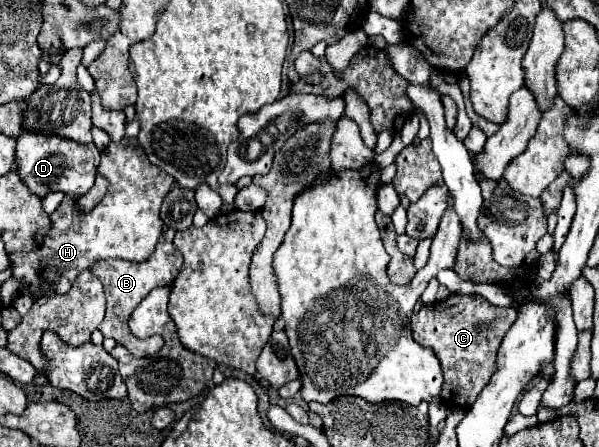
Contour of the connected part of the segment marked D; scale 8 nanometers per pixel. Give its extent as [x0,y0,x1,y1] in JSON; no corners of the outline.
[17,131,99,197]

